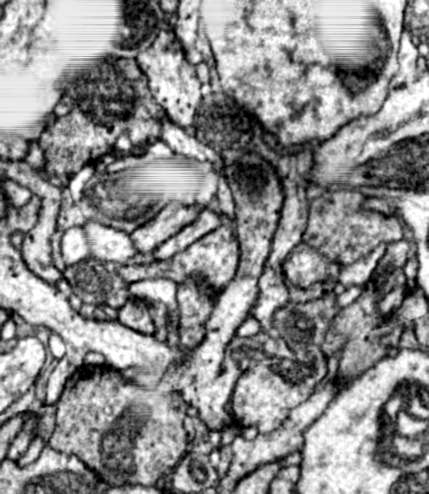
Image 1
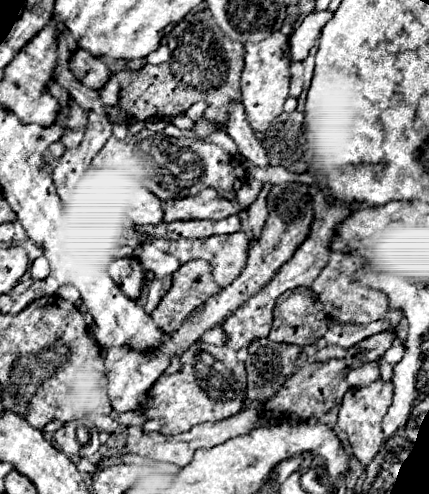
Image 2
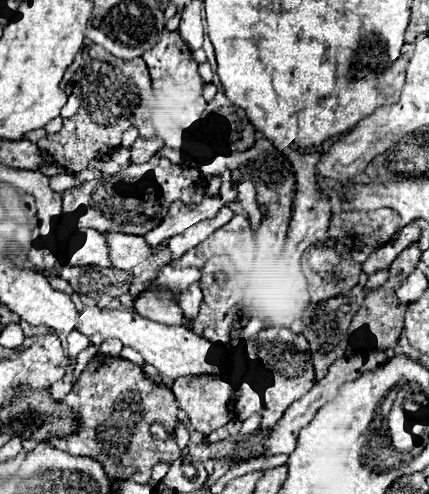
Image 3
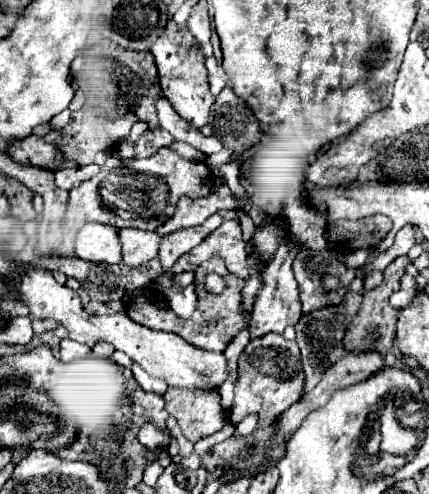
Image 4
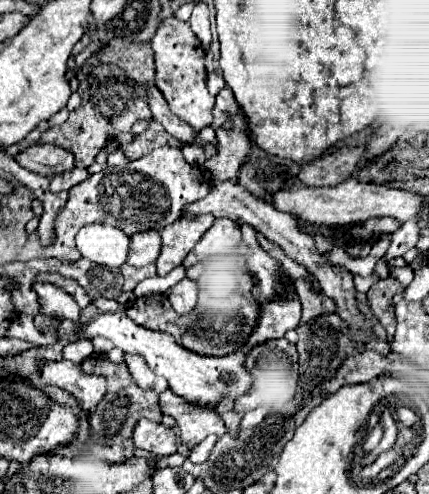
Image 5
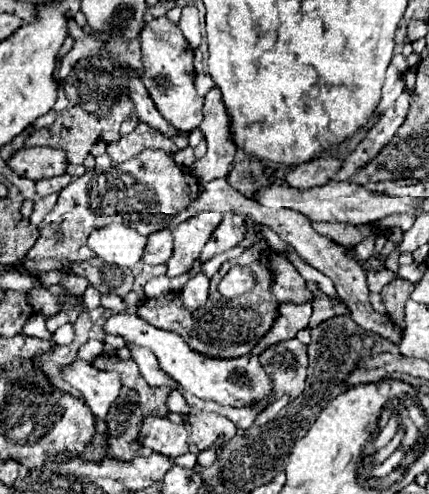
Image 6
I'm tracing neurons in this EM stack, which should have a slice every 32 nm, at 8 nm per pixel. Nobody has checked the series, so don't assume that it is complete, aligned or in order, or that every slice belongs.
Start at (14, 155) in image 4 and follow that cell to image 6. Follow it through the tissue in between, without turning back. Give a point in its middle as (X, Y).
(42, 163)

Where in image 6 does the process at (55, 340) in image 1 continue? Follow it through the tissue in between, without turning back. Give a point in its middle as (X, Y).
(93, 349)

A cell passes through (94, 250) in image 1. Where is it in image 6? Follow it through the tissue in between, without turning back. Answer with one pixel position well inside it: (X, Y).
(159, 249)

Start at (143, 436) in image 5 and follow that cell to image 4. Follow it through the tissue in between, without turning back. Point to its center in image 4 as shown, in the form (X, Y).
(153, 438)

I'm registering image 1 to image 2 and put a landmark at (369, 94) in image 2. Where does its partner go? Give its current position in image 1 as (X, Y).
(270, 45)

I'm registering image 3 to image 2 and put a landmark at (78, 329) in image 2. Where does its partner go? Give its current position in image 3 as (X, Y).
(138, 376)

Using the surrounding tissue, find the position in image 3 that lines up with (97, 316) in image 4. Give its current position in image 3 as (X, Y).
(105, 310)

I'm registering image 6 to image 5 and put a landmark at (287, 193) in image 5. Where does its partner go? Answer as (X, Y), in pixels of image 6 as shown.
(276, 194)

